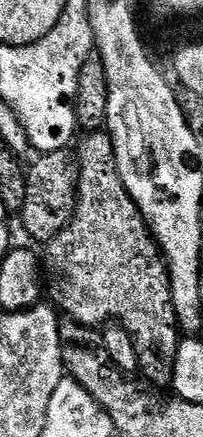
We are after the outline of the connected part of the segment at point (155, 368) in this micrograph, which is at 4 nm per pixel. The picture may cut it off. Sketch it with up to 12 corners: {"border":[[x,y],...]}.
{"border":[[110,135],[78,139],[75,214],[41,254],[70,321],[108,320],[152,387],[181,330]]}

